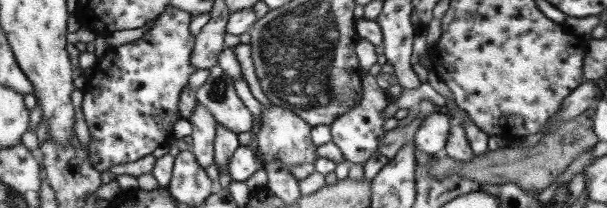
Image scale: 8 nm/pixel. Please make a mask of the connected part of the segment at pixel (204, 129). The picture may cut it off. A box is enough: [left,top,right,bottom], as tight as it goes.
[189,104,218,167]

